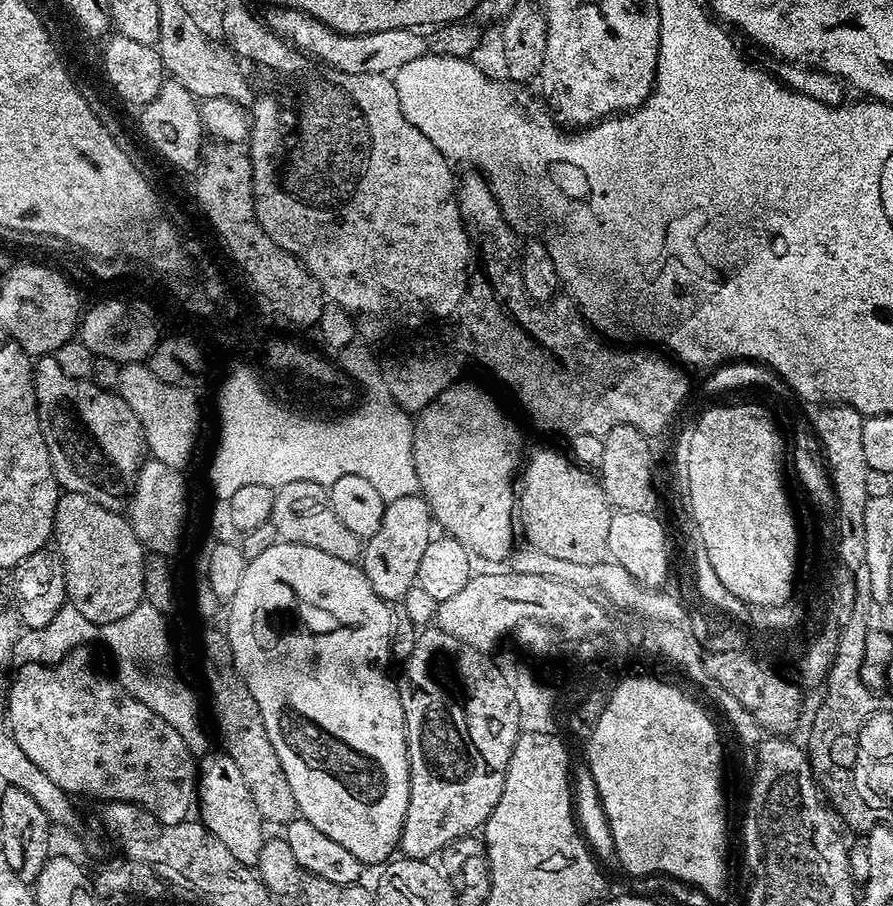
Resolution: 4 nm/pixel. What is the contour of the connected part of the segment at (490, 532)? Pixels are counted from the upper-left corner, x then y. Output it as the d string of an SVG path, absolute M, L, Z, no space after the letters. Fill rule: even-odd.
M453 382L447 388L443 388L440 393L434 397L431 402L424 408L421 408L414 420L414 470L418 474L418 482L420 483L419 495L430 506L433 521L437 525L440 524L447 535L452 536L458 542L462 542L462 546L466 546L466 550L471 552L473 557L484 560L504 560L507 561L514 551L516 536L518 540L518 492L514 485L518 480L518 473L522 468L522 457L525 455L524 436L520 433L520 428L516 425L516 420L512 416L508 416L508 412L502 405L496 401L496 396L492 392L487 392L484 388L479 388L476 384L459 384Z

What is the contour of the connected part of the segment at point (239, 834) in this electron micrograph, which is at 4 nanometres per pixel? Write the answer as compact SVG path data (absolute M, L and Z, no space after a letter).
M209 751L199 761L196 800L198 812L200 808L200 823L207 826L210 834L214 834L214 838L218 838L218 842L222 842L230 854L234 854L237 864L255 866L265 841L265 821L258 814L258 806L254 806L254 798L250 798L250 790L246 790L246 782L238 766L234 766L234 762L223 752Z

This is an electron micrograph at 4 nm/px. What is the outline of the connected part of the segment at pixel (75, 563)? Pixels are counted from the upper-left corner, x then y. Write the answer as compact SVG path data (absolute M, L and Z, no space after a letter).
M64 492L54 510L52 535L64 563L67 603L95 624L126 618L146 596L146 544L120 514L77 492Z

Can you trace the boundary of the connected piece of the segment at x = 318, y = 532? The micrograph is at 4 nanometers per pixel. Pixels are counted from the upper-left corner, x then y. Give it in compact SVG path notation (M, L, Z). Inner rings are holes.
M290 482L276 489L274 510L270 521L278 530L281 541L285 544L301 544L314 550L322 550L322 554L334 554L334 558L342 558L353 562L362 556L362 541L346 522L338 516L332 505L332 493L325 485L318 482Z

